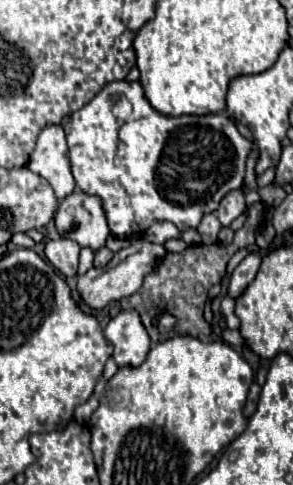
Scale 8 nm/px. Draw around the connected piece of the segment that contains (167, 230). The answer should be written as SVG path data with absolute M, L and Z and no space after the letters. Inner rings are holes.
M154 222L148 228L146 238L150 242L156 242L156 244L166 244L172 238L180 238L180 230L174 224L170 224L170 222Z

